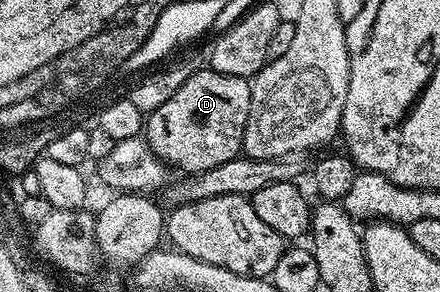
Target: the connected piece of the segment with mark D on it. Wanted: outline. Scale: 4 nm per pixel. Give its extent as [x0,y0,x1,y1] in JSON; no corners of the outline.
[145,69,251,174]

